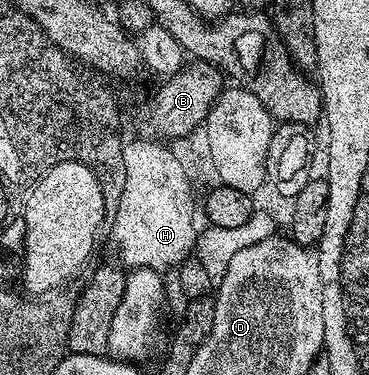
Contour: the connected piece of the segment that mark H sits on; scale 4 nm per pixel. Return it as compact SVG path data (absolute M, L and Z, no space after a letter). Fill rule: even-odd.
M130 141L126 148L127 177L122 185L122 195L114 208L111 235L118 249L123 251L123 259L129 267L148 267L160 273L165 269L178 268L195 248L198 230L195 229L193 197L187 171L182 161L169 149L157 141Z

